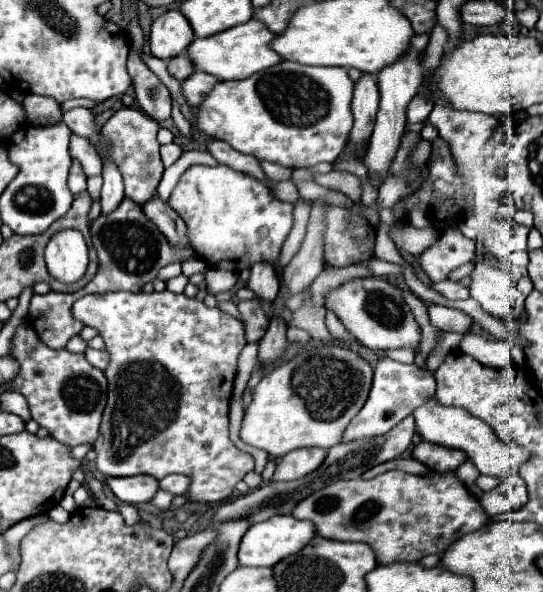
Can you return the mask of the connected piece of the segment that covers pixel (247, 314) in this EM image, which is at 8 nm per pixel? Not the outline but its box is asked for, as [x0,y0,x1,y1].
[239,299,269,343]

